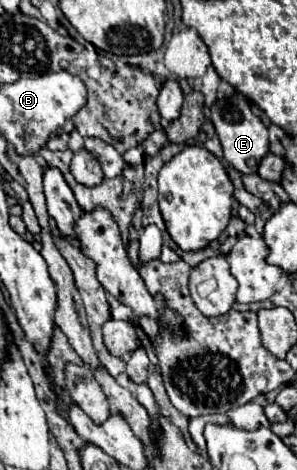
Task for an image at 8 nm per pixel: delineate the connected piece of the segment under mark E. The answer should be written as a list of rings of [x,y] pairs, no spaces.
[[[233,95],[217,99],[209,109],[211,109],[211,121],[215,125],[217,137],[223,147],[225,161],[239,173],[255,173],[261,159],[269,153],[269,137],[267,137],[267,127],[261,123],[259,117],[253,115],[249,101],[241,95]]]

